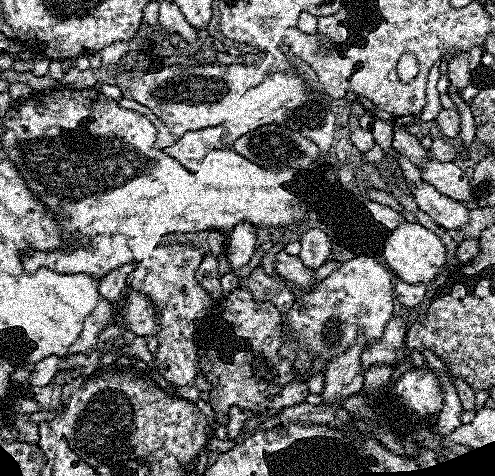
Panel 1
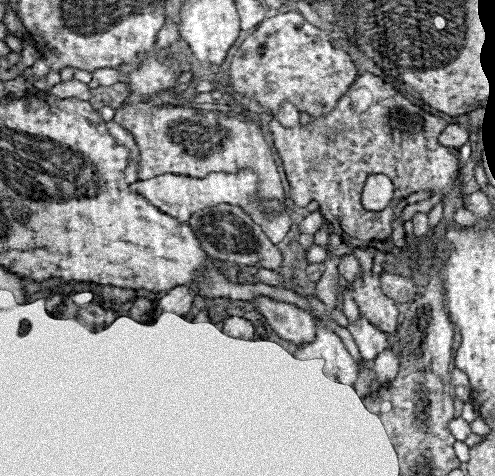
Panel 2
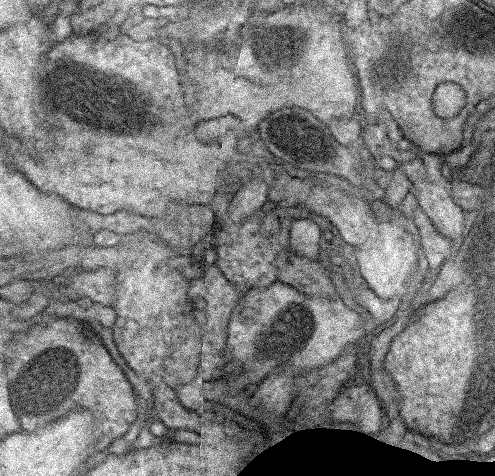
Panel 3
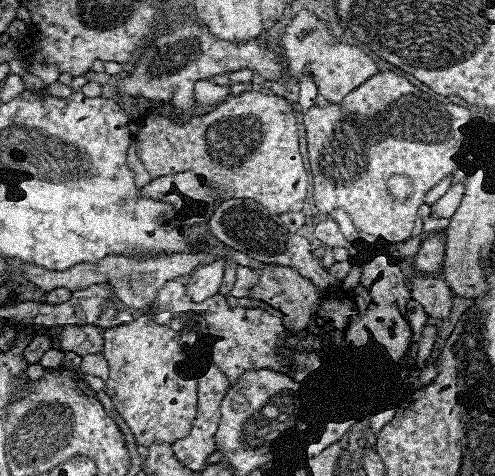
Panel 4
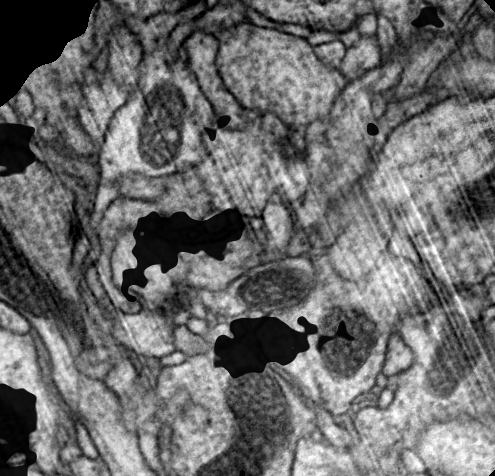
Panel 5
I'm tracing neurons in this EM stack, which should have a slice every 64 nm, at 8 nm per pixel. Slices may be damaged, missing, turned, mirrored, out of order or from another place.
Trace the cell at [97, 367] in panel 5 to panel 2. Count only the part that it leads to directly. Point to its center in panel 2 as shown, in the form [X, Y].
[401, 289]

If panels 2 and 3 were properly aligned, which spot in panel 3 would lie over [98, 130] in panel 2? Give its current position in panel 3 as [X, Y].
[167, 66]

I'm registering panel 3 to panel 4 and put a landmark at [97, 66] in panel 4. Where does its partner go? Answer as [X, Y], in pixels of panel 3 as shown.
[145, 10]

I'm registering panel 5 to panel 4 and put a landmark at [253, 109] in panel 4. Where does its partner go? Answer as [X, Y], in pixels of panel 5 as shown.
[357, 376]

